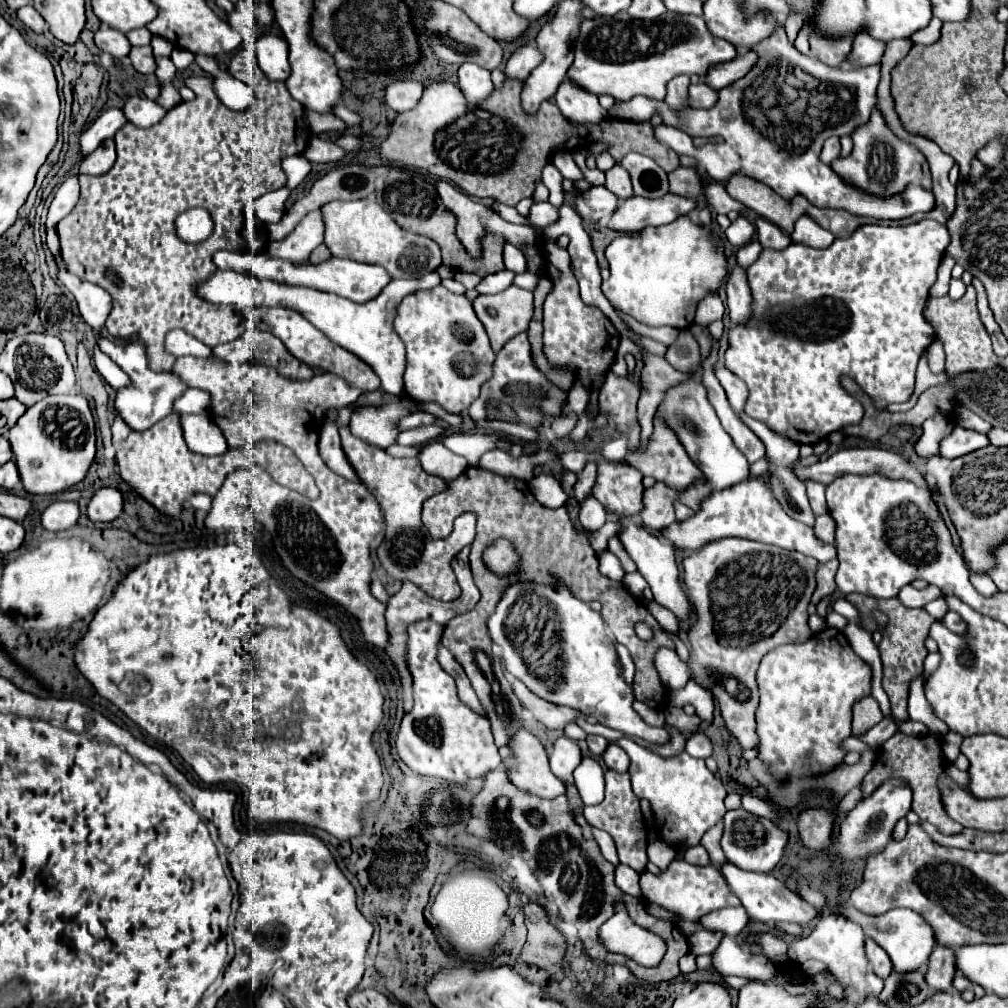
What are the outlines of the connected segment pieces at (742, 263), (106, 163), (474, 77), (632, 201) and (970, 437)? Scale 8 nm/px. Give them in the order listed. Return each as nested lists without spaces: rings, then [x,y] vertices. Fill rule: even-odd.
[[[754,239],[754,241],[750,241],[748,245],[740,247],[740,249],[738,249],[738,253],[736,253],[738,267],[742,267],[742,269],[746,271],[746,267],[748,267],[748,265],[752,265],[752,261],[756,261],[756,259],[758,259],[760,251],[762,251],[762,247],[760,247],[758,239]]]
[[[114,139],[104,141],[104,145],[100,145],[100,149],[92,151],[88,157],[84,157],[80,161],[80,173],[88,173],[88,175],[102,175],[108,173],[110,167],[116,161],[116,151],[114,151]]]
[[[462,63],[458,69],[460,89],[464,91],[470,105],[478,105],[492,93],[494,85],[490,79],[490,71],[476,63]]]
[[[672,193],[660,199],[646,199],[634,195],[618,205],[608,227],[622,233],[636,233],[648,225],[672,223],[680,215],[688,215],[694,207],[696,207],[694,199],[676,197]]]
[[[956,425],[952,429],[952,433],[948,437],[944,437],[944,443],[940,441],[940,455],[954,459],[954,457],[962,457],[964,453],[972,453],[980,447],[986,447],[990,441],[986,435],[974,431],[974,429],[966,429]]]

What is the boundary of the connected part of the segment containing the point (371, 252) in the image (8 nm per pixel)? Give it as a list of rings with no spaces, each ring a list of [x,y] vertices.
[[[332,201],[322,207],[326,235],[324,243],[336,257],[348,257],[360,263],[382,265],[394,279],[418,279],[442,265],[440,247],[434,239],[402,229],[376,201]]]

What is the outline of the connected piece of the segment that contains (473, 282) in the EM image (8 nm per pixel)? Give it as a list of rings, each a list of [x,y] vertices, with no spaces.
[[[458,271],[458,273],[454,275],[454,279],[456,279],[456,281],[460,281],[466,289],[474,289],[474,287],[482,281],[476,273],[462,273],[462,271]]]

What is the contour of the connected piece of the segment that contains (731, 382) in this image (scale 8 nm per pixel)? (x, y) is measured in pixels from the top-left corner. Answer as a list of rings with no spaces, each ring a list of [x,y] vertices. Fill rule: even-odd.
[[[716,367],[716,377],[728,395],[728,401],[730,401],[734,413],[740,415],[744,411],[744,401],[748,399],[748,387],[726,367]]]

